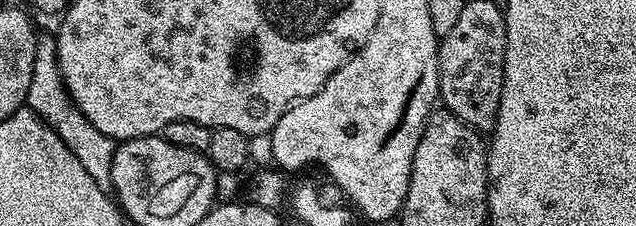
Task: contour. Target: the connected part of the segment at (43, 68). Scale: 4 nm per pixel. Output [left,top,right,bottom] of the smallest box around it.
[26,37,116,187]

